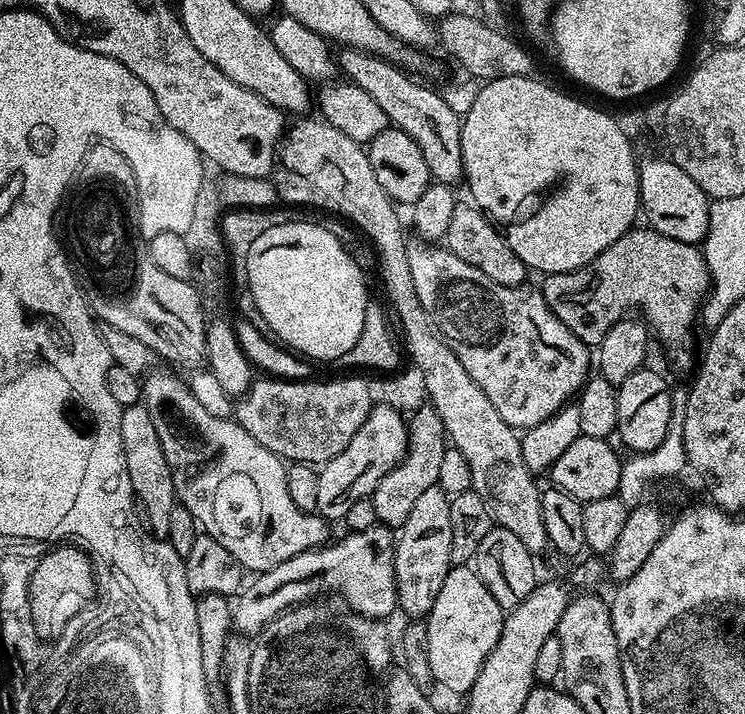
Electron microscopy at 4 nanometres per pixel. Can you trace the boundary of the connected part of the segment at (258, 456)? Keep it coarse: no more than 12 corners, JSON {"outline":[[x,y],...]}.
{"outline":[[149,371],[176,499],[240,567],[327,545],[285,461]]}

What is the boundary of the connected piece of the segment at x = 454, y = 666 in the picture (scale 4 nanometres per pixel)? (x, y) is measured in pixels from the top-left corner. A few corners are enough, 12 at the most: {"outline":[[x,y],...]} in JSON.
{"outline":[[449,568],[426,617],[433,681],[469,692],[505,609]]}

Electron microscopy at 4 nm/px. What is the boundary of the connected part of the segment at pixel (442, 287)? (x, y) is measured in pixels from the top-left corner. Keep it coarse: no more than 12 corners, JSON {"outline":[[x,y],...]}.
{"outline":[[408,244],[414,294],[514,429],[584,387],[543,291]]}

